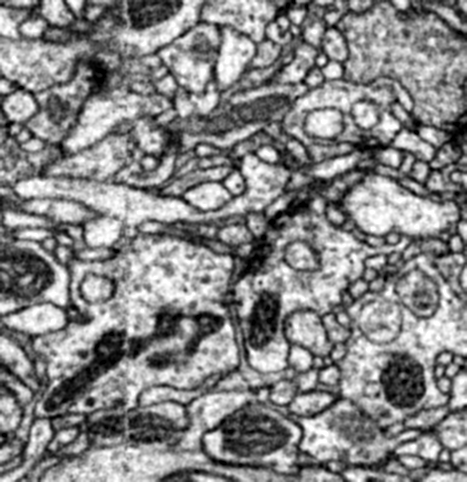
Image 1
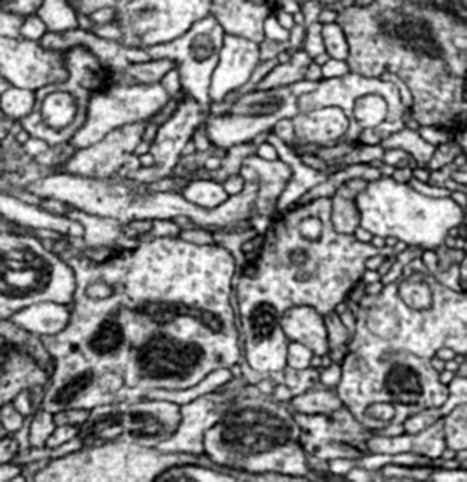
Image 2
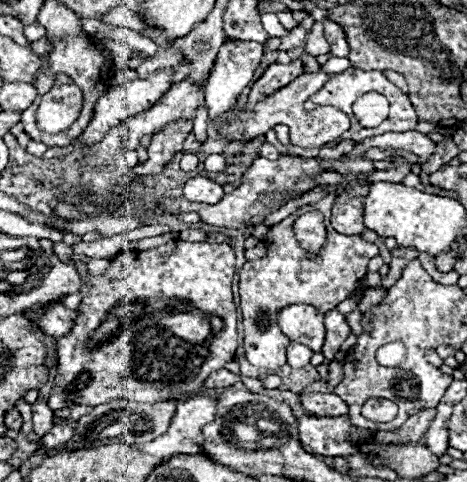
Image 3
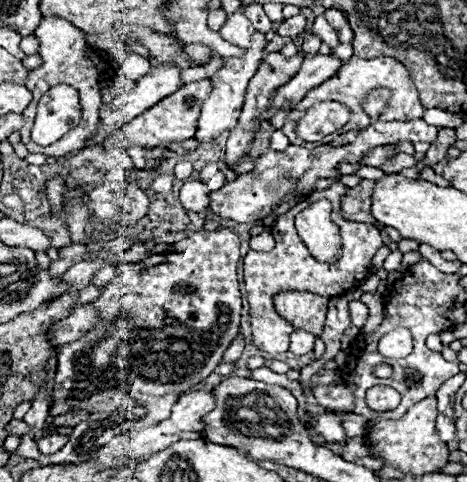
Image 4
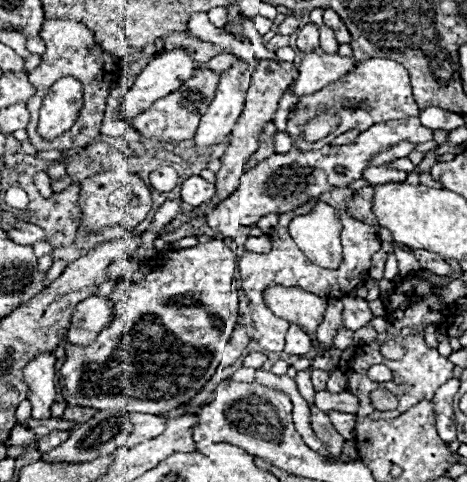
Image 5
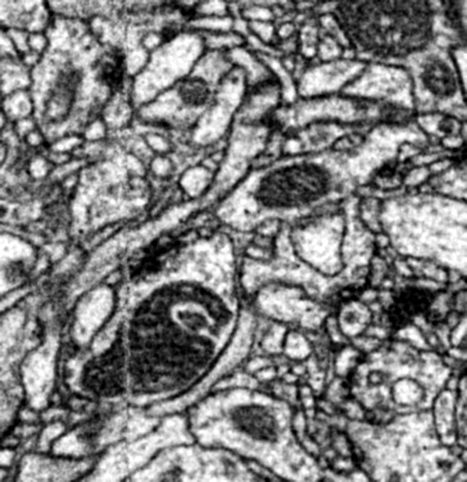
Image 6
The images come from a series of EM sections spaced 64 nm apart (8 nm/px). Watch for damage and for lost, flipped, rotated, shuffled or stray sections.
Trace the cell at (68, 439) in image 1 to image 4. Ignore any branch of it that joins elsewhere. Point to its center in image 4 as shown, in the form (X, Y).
(49, 445)

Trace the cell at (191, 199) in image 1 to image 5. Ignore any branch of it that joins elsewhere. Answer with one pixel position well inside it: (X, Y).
(196, 191)

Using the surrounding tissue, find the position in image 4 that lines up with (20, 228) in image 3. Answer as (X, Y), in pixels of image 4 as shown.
(16, 238)

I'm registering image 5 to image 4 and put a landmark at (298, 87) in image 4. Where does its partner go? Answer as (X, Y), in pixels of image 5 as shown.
(295, 90)

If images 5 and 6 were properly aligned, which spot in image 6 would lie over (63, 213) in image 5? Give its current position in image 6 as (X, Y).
(64, 206)

